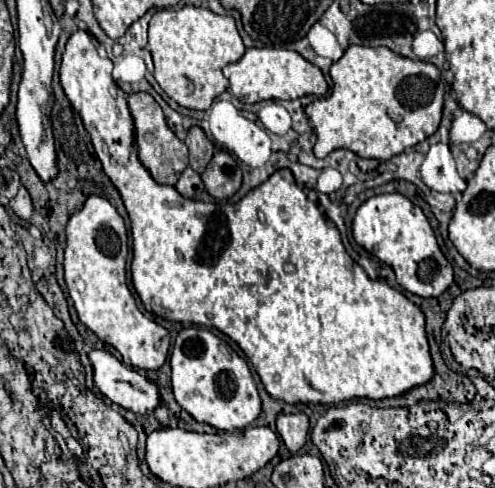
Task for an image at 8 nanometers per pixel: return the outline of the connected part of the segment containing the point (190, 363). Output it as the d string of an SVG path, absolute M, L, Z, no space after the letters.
M189 327L189 329L179 331L173 343L173 351L171 351L171 371L173 371L171 383L173 383L175 401L199 423L207 423L219 431L233 431L233 429L247 427L261 413L261 399L257 395L257 387L251 377L249 365L209 329Z

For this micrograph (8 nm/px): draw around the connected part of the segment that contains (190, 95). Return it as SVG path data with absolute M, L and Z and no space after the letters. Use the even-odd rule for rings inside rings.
M185 5L179 11L159 9L149 21L149 51L155 63L155 79L161 89L181 107L205 111L219 97L229 81L221 69L243 57L245 45L233 17L217 15L207 7Z

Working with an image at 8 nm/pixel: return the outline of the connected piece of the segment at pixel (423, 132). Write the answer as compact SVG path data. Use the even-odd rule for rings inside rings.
M351 45L343 53L343 57L337 63L333 63L331 79L333 79L331 95L315 99L305 109L317 133L317 143L313 151L315 157L319 159L327 157L335 149L349 149L365 159L387 161L403 153L407 147L415 147L417 143L423 143L439 129L445 87L439 69L429 61L419 61L419 59L413 61L389 51L387 47Z

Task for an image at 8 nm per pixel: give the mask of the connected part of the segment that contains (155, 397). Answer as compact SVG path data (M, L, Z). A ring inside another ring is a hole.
M91 351L89 353L89 359L93 363L93 379L95 379L95 387L113 403L121 405L123 409L127 411L133 411L137 415L149 415L153 413L157 407L163 405L163 399L161 399L161 393L159 393L159 387L149 381L147 377L139 375L133 367L121 363L119 359L115 359L111 353L107 351Z

